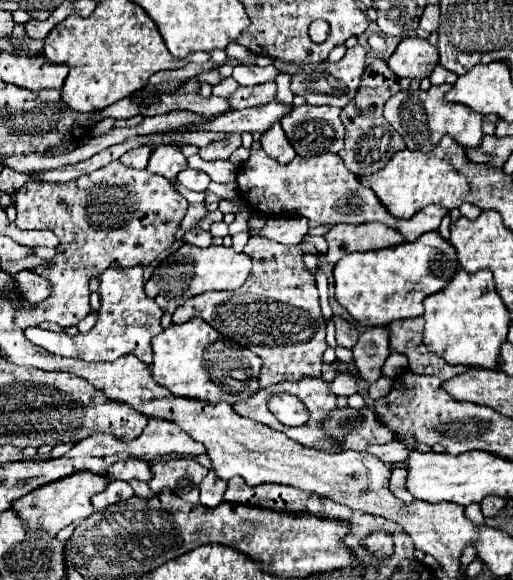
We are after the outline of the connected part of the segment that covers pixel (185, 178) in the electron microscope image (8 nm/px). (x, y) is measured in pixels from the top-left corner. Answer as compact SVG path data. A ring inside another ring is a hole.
M182 169L176 177L176 181L180 185L184 185L186 189L192 189L192 191L206 191L208 183L210 183L210 177L204 173L204 171L196 171L196 169Z

